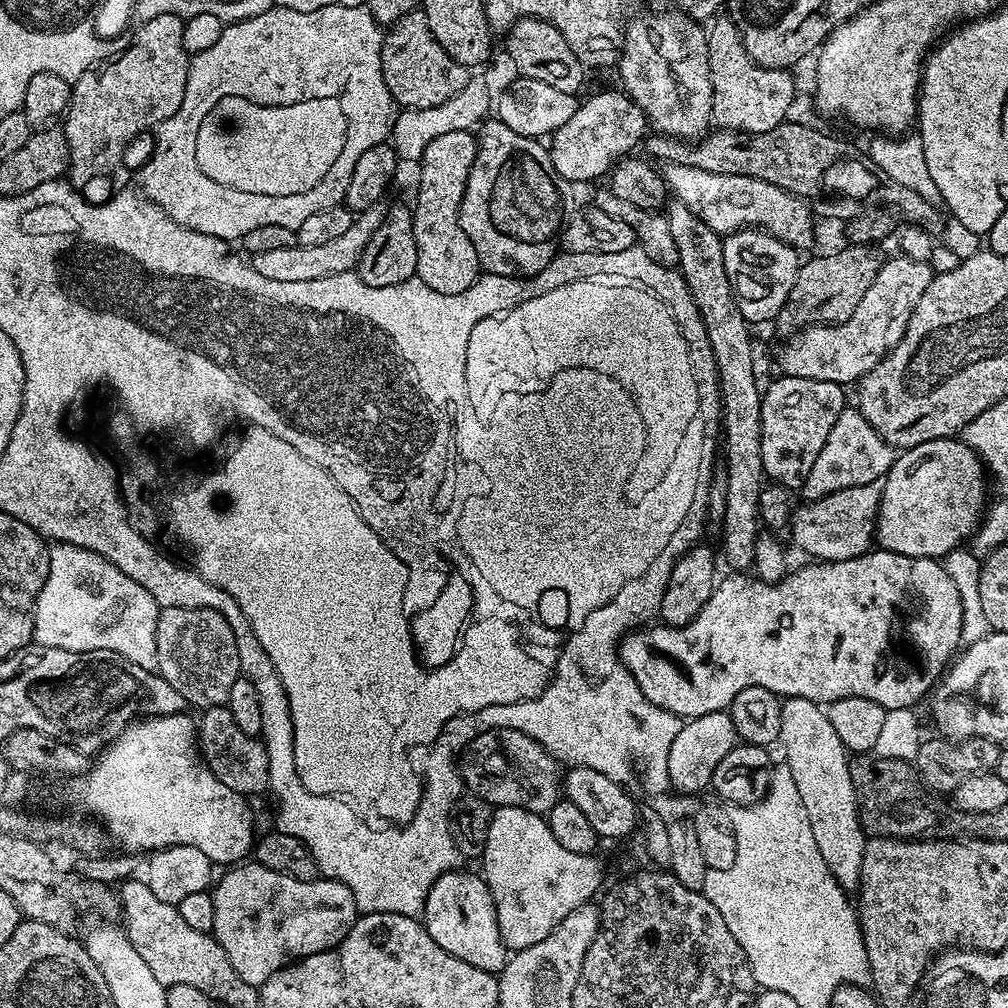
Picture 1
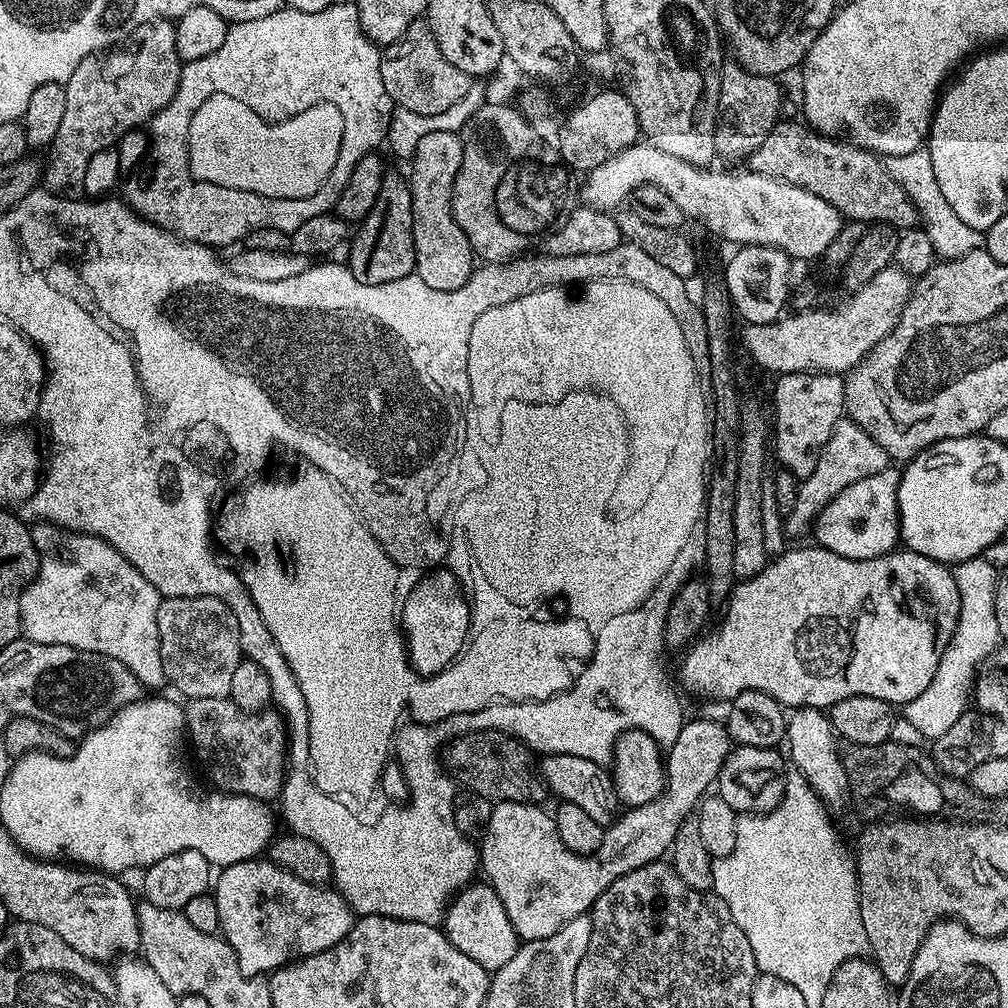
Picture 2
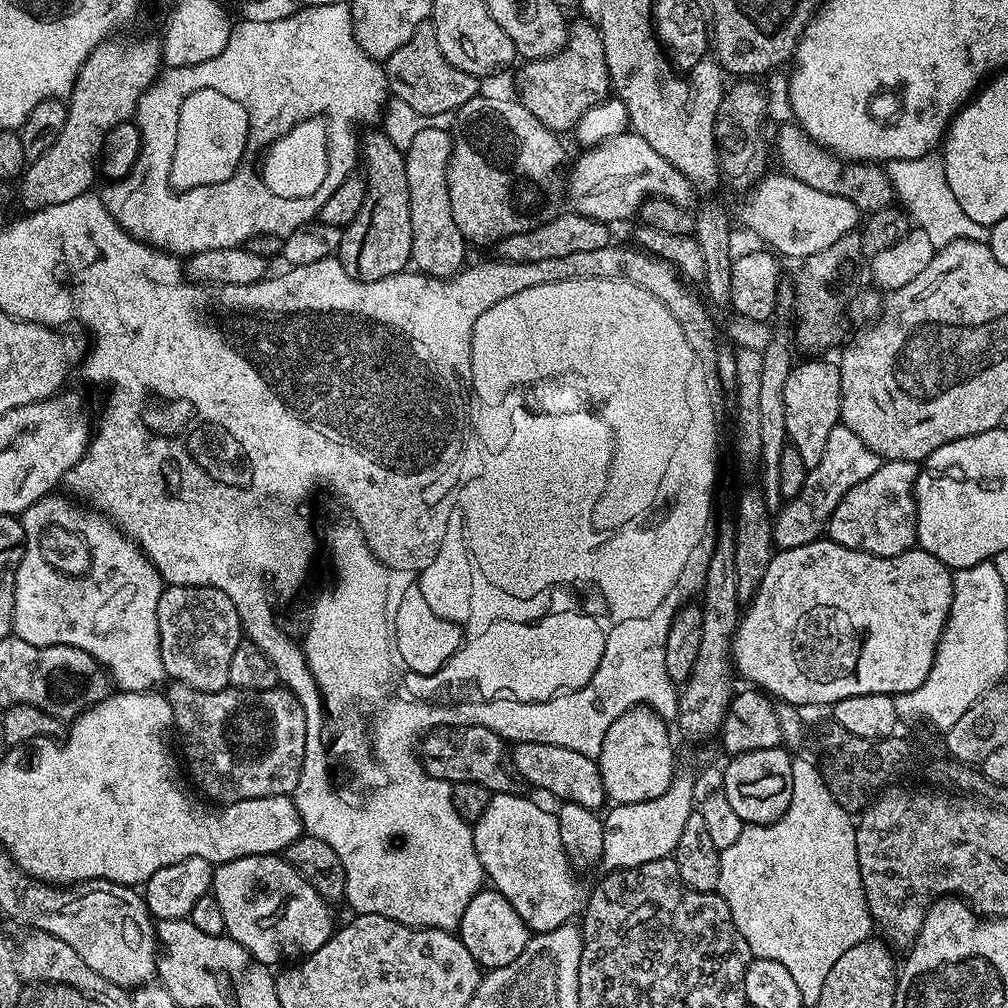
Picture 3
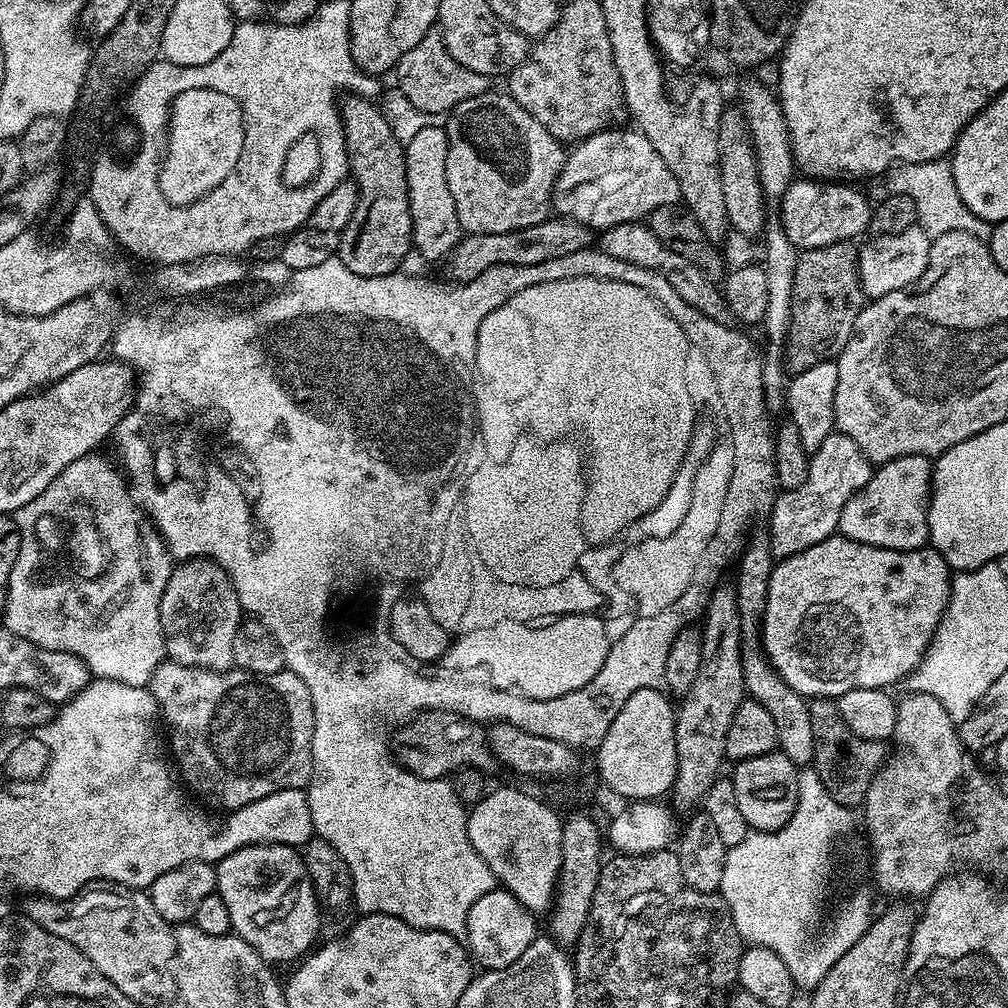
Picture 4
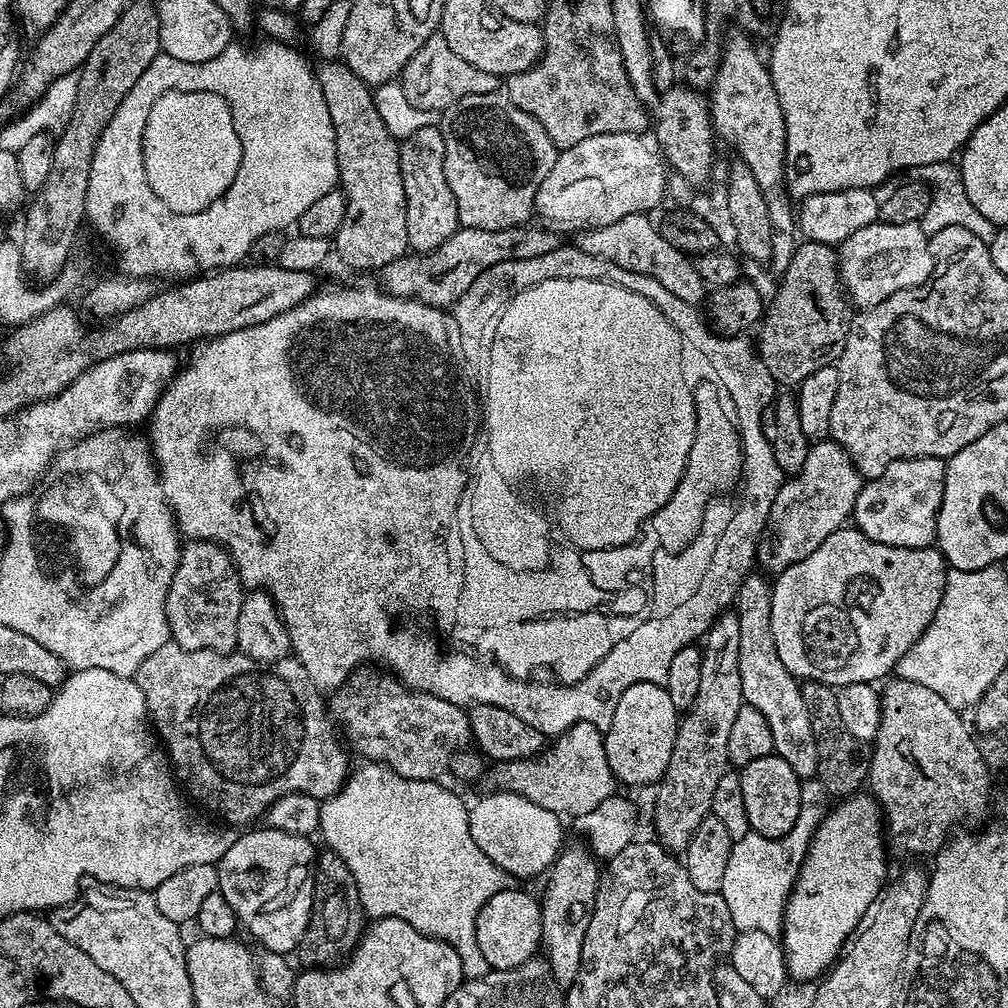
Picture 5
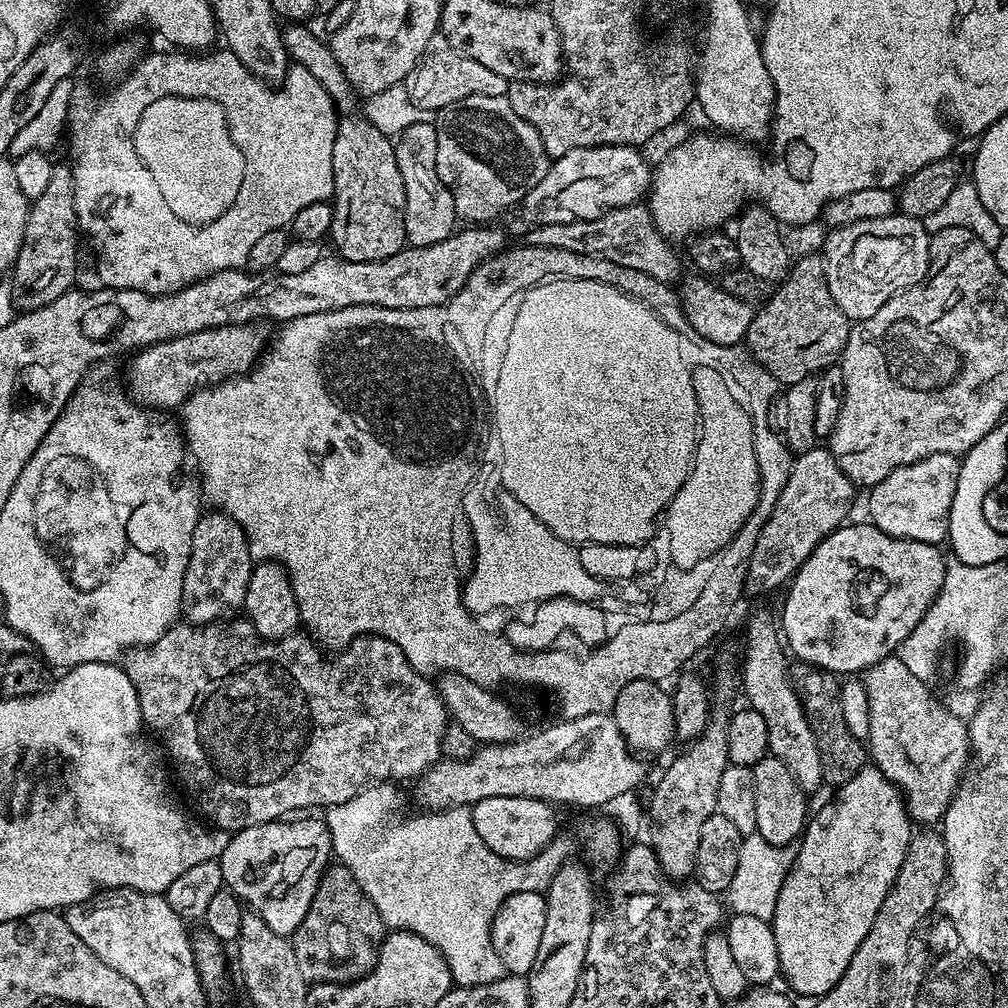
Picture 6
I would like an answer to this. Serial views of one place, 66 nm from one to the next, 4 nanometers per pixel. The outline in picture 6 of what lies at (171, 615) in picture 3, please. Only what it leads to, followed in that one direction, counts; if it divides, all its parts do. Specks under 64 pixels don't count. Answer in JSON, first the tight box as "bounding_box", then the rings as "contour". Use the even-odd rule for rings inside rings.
{"bounding_box":[180,510,254,626],"contour":[[[212,510],[201,515],[194,526],[190,562],[182,582],[180,602],[182,616],[193,626],[212,626],[227,614],[231,608],[239,609],[244,603],[246,586],[254,561],[248,553],[248,540],[240,525],[224,515],[223,511]]]}

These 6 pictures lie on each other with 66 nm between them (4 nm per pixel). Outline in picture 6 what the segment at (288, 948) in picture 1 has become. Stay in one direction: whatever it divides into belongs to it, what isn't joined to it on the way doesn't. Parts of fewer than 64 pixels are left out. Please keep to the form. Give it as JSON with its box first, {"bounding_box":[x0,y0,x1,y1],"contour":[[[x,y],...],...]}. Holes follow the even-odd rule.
{"bounding_box":[219,818,333,938],"contour":[[[300,818],[271,820],[235,833],[229,839],[226,850],[219,859],[224,887],[231,888],[241,904],[259,915],[262,921],[266,922],[266,926],[270,926],[270,930],[287,938],[298,930],[298,926],[306,918],[316,893],[316,887],[320,884],[321,875],[324,869],[329,867],[330,857],[333,855],[332,836],[323,819],[296,819]]]}

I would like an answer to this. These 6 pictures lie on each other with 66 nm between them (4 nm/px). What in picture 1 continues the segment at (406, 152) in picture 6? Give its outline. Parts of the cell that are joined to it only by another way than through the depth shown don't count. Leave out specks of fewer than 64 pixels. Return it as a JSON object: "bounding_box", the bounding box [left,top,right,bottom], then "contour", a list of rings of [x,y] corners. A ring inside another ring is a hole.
{"bounding_box":[411,130,482,294],"contour":[[[455,130],[430,142],[418,161],[420,185],[416,188],[416,204],[411,205],[414,242],[418,250],[416,276],[426,282],[430,290],[438,290],[438,294],[462,294],[462,290],[482,275],[478,254],[470,238],[466,238],[460,221],[462,194],[475,157],[476,136],[468,130]]]}

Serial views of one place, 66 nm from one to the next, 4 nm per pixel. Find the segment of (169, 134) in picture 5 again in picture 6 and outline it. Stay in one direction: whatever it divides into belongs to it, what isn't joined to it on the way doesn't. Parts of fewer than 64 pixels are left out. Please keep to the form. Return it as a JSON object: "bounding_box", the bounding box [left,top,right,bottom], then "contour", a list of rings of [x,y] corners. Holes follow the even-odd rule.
{"bounding_box":[134,96,246,224],"contour":[[[167,96],[142,110],[134,130],[134,150],[150,170],[154,186],[170,210],[187,224],[209,224],[239,201],[246,162],[230,138],[224,111],[206,98]]]}

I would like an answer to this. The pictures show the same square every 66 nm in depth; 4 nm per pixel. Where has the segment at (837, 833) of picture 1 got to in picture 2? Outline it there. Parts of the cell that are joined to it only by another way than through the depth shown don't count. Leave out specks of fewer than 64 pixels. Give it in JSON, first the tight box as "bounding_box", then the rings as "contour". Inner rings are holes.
{"bounding_box":[786,708,848,806],"contour":[[[797,708],[795,709],[795,711],[791,713],[791,715],[787,717],[787,721],[788,721],[788,730],[786,733],[786,749],[788,748],[789,753],[787,752],[787,755],[790,757],[790,760],[791,760],[790,755],[792,755],[792,760],[794,763],[796,763],[793,764],[795,771],[801,772],[801,774],[806,778],[806,782],[808,783],[808,785],[811,786],[813,790],[816,791],[816,795],[820,797],[821,801],[823,801],[825,805],[833,806],[832,804],[838,803],[840,799],[842,798],[845,799],[845,797],[848,796],[848,779],[846,778],[846,772],[844,770],[844,762],[841,753],[838,751],[838,748],[836,752],[836,744],[838,745],[838,737],[836,733],[833,732],[832,723],[828,721],[827,715],[825,715],[825,713],[821,711],[821,709],[819,708]]]}

